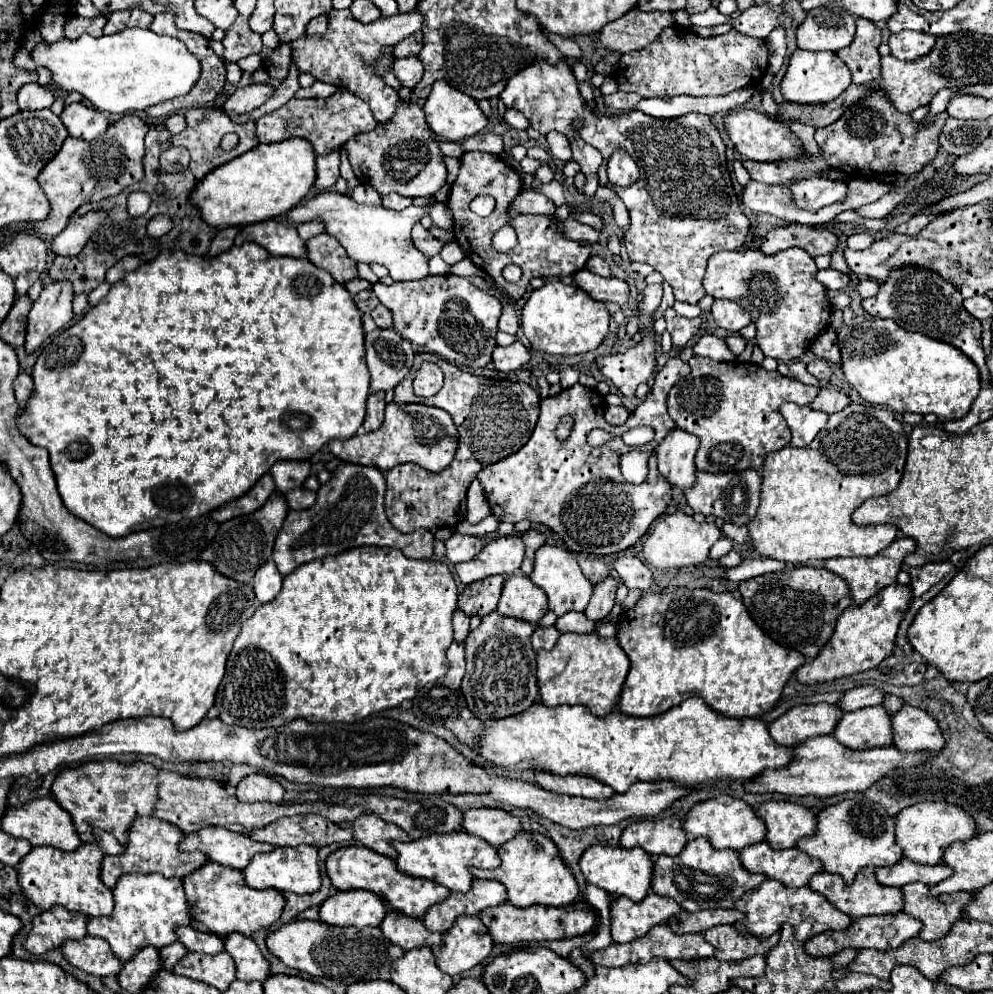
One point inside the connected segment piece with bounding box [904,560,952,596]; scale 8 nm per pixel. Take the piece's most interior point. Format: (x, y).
(924, 577)

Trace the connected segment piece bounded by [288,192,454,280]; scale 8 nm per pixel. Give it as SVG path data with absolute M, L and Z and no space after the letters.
M322 192L310 202L296 206L288 212L288 218L296 224L308 222L312 218L322 218L326 224L326 232L334 234L338 242L344 246L348 256L354 262L366 262L366 264L382 264L388 268L392 280L422 280L426 278L428 272L428 258L412 244L410 240L410 228L422 220L422 216L431 216L433 223L444 229L452 230L454 218L452 212L446 204L434 202L430 208L428 206L410 206L406 210L394 212L384 206L364 206L354 202L348 196L336 194L336 192Z

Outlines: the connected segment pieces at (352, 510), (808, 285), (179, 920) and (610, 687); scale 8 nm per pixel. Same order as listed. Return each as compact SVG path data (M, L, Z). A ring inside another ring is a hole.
M340 462L332 478L320 486L316 504L312 508L304 512L288 512L272 552L272 560L276 562L280 574L286 576L310 560L334 556L358 546L388 546L402 550L408 558L430 560L434 554L432 532L416 530L402 534L390 526L388 518L384 516L385 492L385 478L378 468Z
M790 248L774 256L766 256L760 250L716 252L708 260L704 290L714 298L734 300L748 310L758 328L756 342L764 356L790 362L802 356L816 336L828 326L830 304L826 300L826 288L814 276L814 260L798 248Z
M126 874L114 888L114 912L106 918L90 918L88 934L104 938L122 962L132 960L142 948L164 948L178 940L176 928L192 922L190 904L184 896L182 878L164 878L162 874Z
M562 634L552 650L538 652L538 686L540 698L546 706L582 704L592 710L594 716L606 716L620 700L630 660L616 638L600 638L590 634Z

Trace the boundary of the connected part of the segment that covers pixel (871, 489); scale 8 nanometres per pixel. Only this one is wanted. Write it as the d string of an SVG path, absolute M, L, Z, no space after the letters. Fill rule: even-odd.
M848 404L846 410L834 414L828 418L828 436L826 432L818 434L818 438L814 440L814 444L806 446L806 448L794 448L794 446L786 446L778 452L770 452L764 460L762 466L762 476L764 476L764 484L762 484L762 500L760 500L760 508L758 514L754 518L754 522L750 522L748 530L750 530L750 546L760 552L766 558L776 558L782 562L794 562L794 564L806 564L810 560L828 560L828 558L838 558L838 556L874 556L880 550L888 548L890 542L898 536L898 528L892 524L882 524L882 526L856 526L852 522L852 512L866 502L872 496L880 496L880 494L888 494L892 490L898 488L902 472L904 472L904 464L906 464L906 452L908 452L908 434L902 426L902 422L886 408L878 408L878 406L862 406L862 404Z

